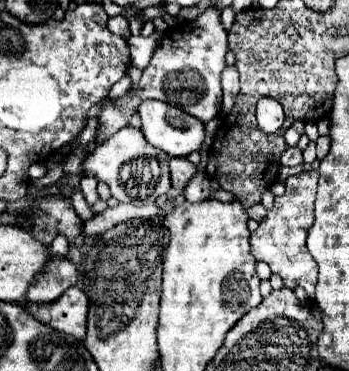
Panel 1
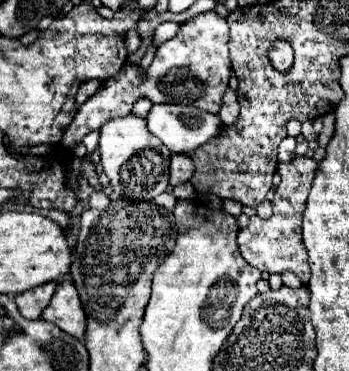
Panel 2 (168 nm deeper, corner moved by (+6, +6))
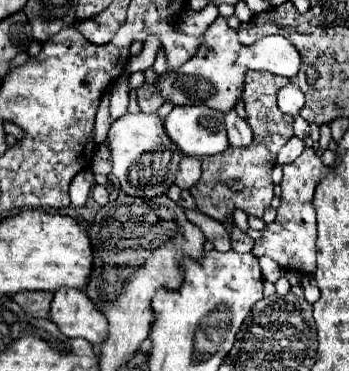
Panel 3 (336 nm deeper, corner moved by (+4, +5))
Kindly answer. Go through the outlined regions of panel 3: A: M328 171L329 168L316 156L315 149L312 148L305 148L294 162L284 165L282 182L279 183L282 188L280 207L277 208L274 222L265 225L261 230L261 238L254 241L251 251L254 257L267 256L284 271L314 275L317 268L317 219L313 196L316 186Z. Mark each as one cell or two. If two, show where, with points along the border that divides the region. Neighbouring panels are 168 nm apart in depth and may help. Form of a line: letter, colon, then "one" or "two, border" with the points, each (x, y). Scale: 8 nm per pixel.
A: one

